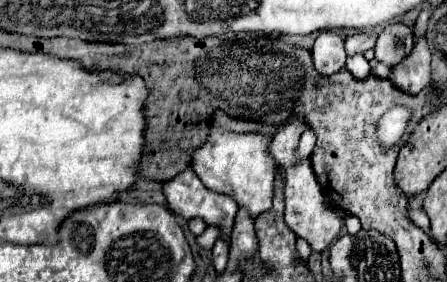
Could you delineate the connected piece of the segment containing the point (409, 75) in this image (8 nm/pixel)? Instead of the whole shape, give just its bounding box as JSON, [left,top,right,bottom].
[388,39,430,95]

